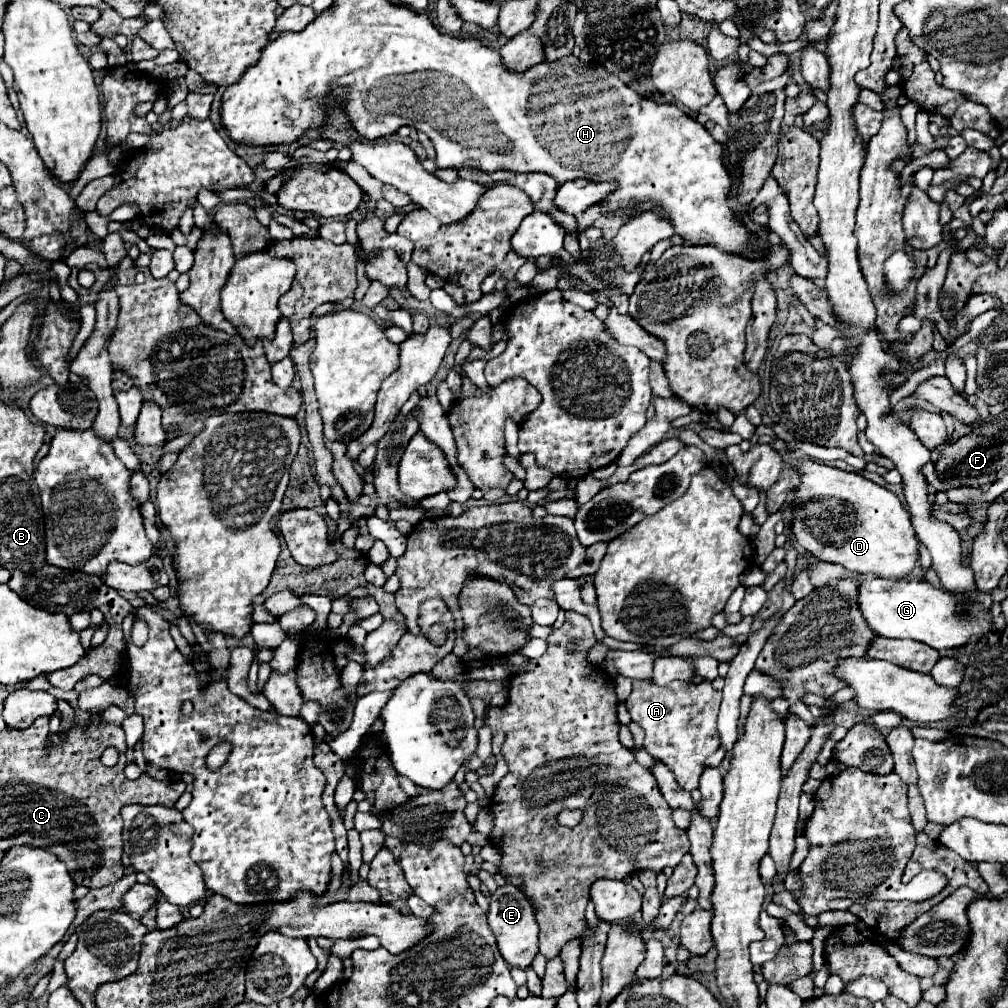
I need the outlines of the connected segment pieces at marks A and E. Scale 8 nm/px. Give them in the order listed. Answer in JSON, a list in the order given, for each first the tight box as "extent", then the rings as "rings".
[{"extent":[626,681,722,791],"rings":[[[636,681],[630,697],[626,699],[632,721],[638,723],[646,733],[644,749],[674,773],[684,791],[694,791],[698,787],[698,779],[704,771],[704,759],[720,747],[716,729],[720,703],[722,693],[716,691],[710,681],[672,681],[664,687],[658,687],[650,681]]]},{"extent":[488,883,538,969],"rings":[[[508,883],[498,887],[496,893],[492,893],[488,925],[496,937],[496,943],[504,961],[510,967],[516,967],[516,969],[532,967],[532,961],[538,955],[538,923],[534,917],[532,903],[518,891],[518,887]]]}]

